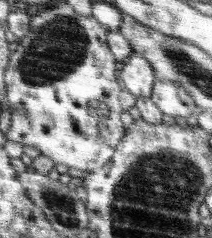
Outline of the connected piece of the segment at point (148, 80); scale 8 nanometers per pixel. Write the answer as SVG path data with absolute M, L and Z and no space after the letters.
M134 51L121 64L120 78L123 80L124 89L136 98L150 98L155 82L157 82L149 61Z

